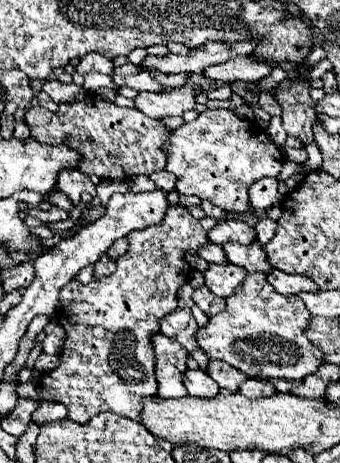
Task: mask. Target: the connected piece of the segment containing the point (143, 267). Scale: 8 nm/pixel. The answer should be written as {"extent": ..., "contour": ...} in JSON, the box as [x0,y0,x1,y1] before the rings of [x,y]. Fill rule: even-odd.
{"extent":[39,206,213,422],"contour":[[[173,206],[161,224],[149,226],[145,230],[135,230],[127,236],[129,248],[123,256],[117,258],[117,270],[111,276],[93,280],[85,286],[69,282],[69,286],[61,288],[57,322],[61,322],[65,328],[67,340],[61,352],[61,364],[55,370],[43,374],[39,382],[41,400],[65,404],[73,422],[89,422],[89,418],[105,410],[131,420],[139,420],[143,408],[141,400],[157,394],[155,350],[151,336],[159,334],[159,320],[177,308],[179,290],[183,284],[187,284],[189,274],[193,272],[185,260],[185,254],[197,254],[197,250],[209,242],[207,234],[213,226],[213,218],[197,220],[183,206]]]}

